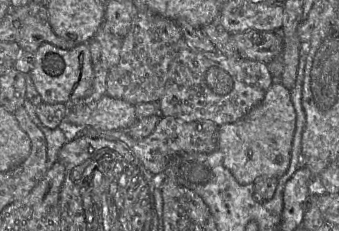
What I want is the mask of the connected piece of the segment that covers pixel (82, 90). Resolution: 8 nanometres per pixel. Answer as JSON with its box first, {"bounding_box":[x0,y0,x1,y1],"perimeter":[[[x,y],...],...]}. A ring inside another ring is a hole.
{"bounding_box":[29,43,94,104],"perimeter":[[[43,43],[34,53],[34,66],[29,75],[47,104],[65,104],[82,101],[87,97],[93,86],[94,66],[86,43],[75,45],[71,49],[61,49],[50,43]]]}

